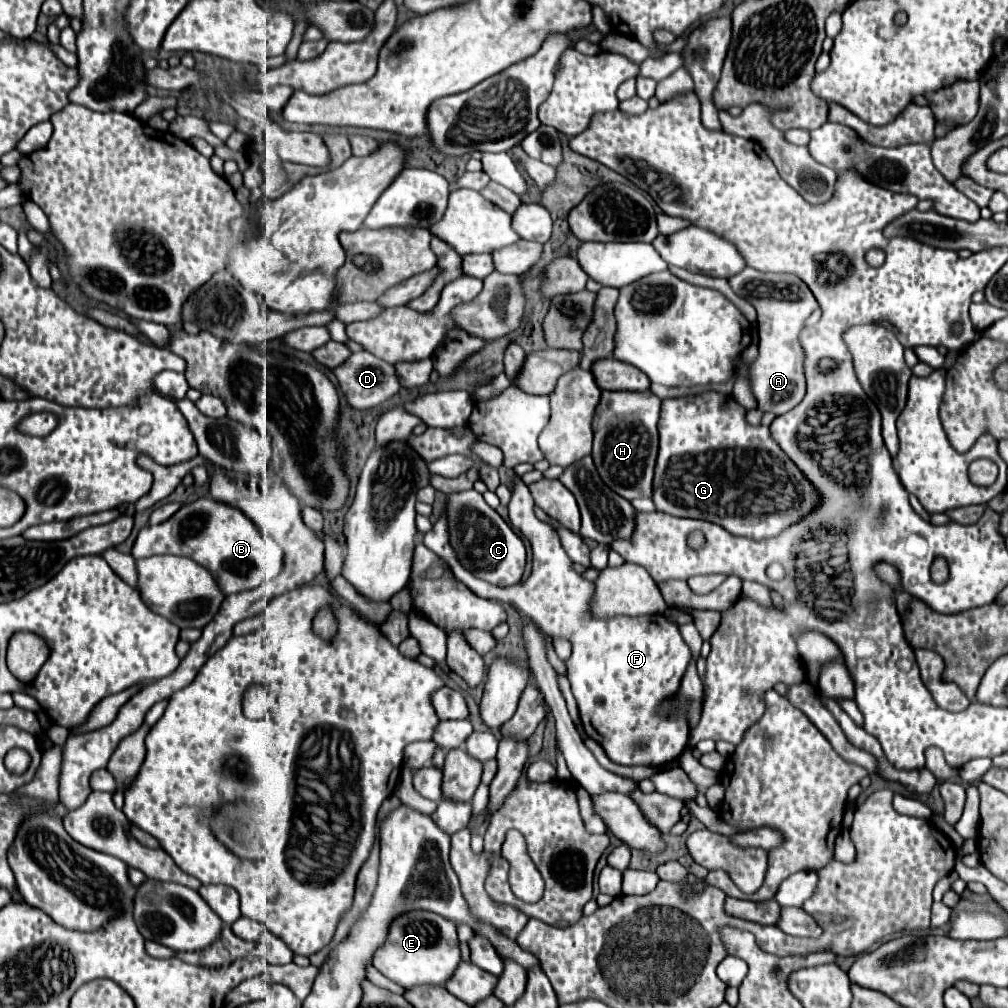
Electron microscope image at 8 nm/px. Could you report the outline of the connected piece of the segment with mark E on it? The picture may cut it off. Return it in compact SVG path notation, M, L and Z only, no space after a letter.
M407 912L405 916L397 916L397 920L389 924L385 944L373 954L373 966L403 988L417 984L445 984L459 962L461 952L457 946L455 924L433 912Z

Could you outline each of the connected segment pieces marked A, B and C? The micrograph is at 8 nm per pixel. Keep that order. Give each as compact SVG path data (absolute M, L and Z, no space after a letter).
M743 268L737 276L729 278L733 292L749 300L759 318L759 354L747 364L747 382L757 400L757 408L763 412L785 414L795 408L805 396L803 374L803 350L799 346L799 332L805 318L817 308L815 296L807 284L793 274L763 274L753 268Z
M199 498L185 504L169 520L157 526L141 528L131 554L135 558L147 558L153 554L187 556L217 578L217 584L225 596L253 590L261 586L263 579L273 579L283 569L283 551L269 535L261 536L255 524L251 524L251 520L237 508L229 508L211 498Z
M477 480L475 490L457 492L447 498L447 516L449 516L449 534L451 546L457 552L459 562L471 574L495 586L513 586L519 584L525 570L525 544L523 540L507 526L507 522L487 506L481 494L487 492L487 486Z

